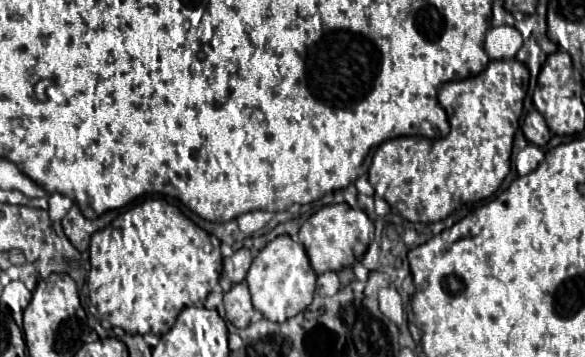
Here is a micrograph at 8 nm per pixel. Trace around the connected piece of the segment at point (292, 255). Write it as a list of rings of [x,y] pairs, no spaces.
[[[277,236],[253,258],[245,280],[255,310],[259,310],[271,322],[285,322],[311,304],[317,274],[313,272],[305,248],[299,242],[293,242],[289,236]]]

